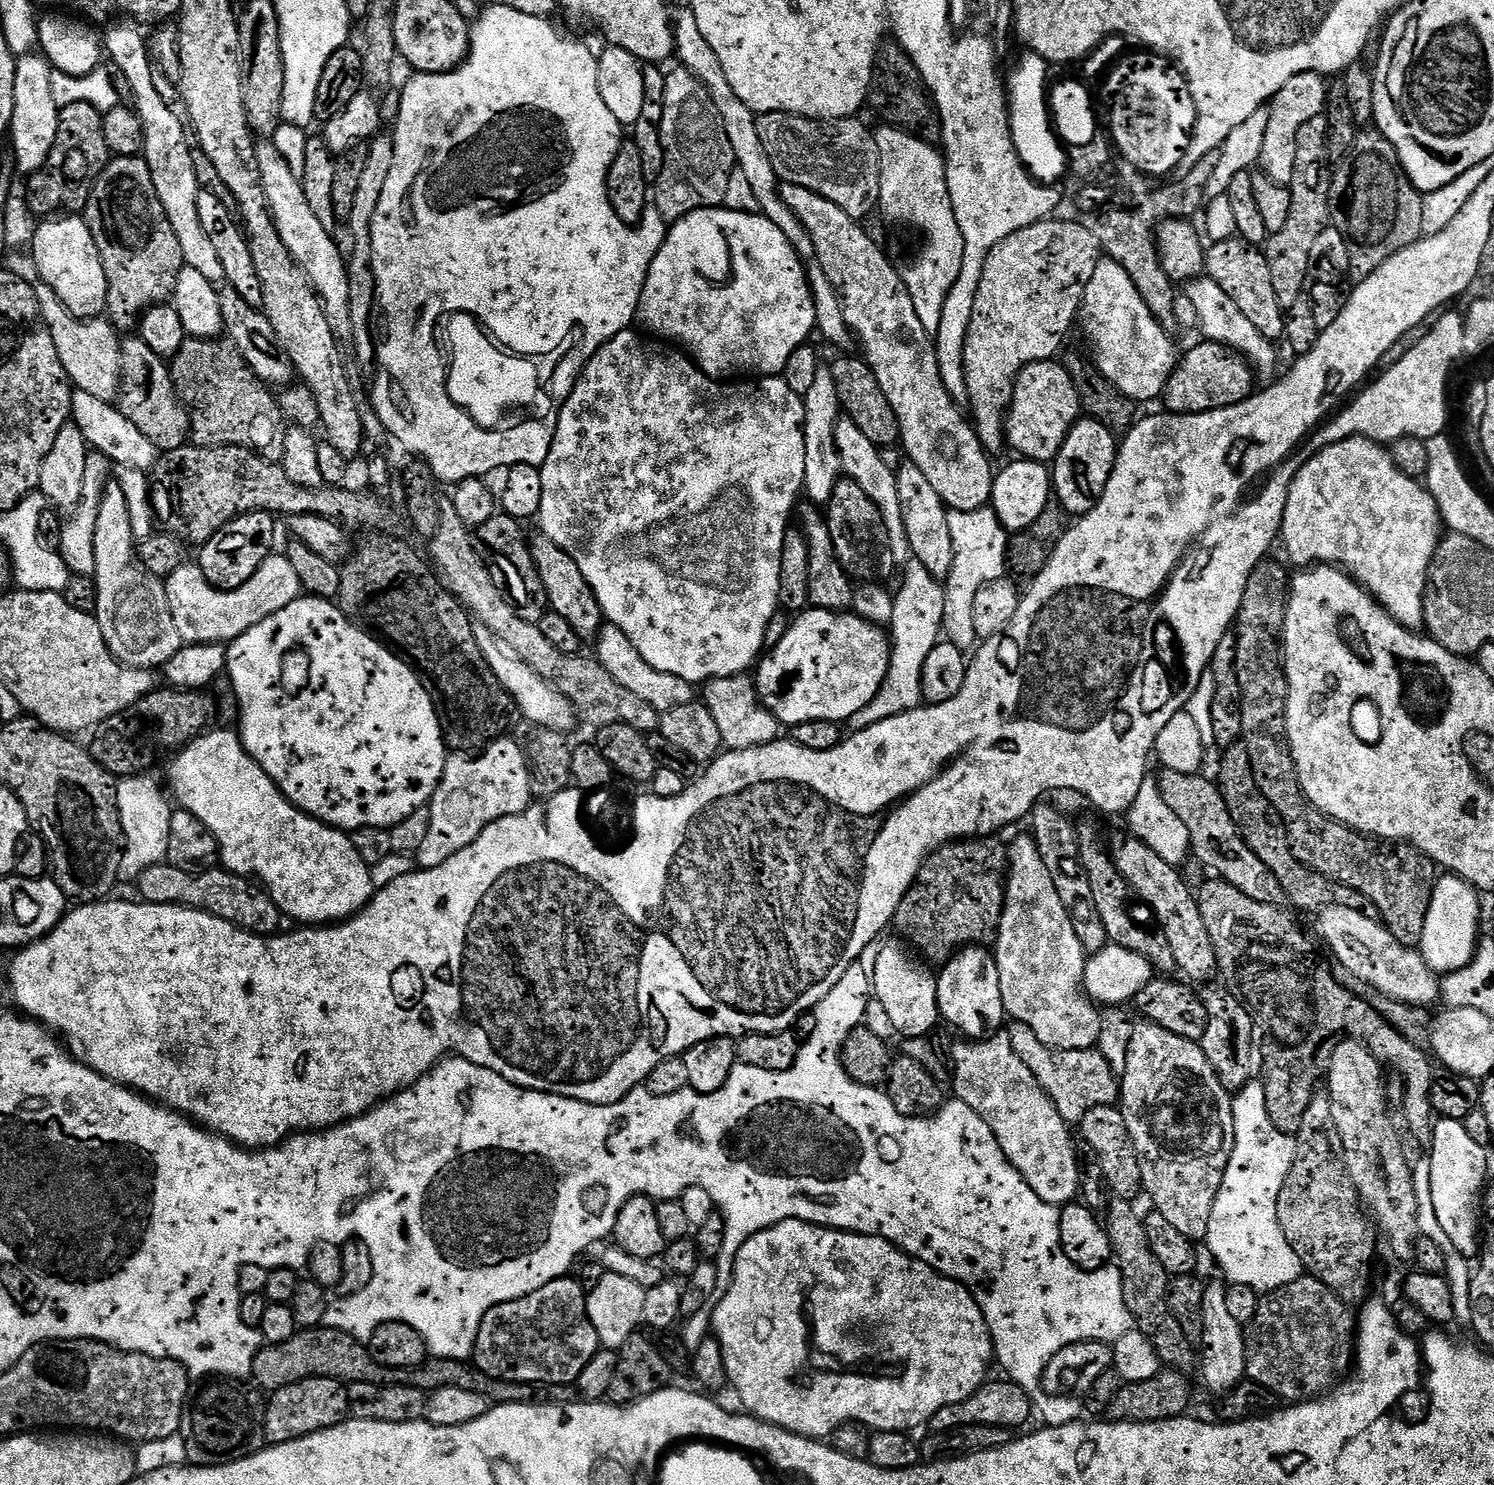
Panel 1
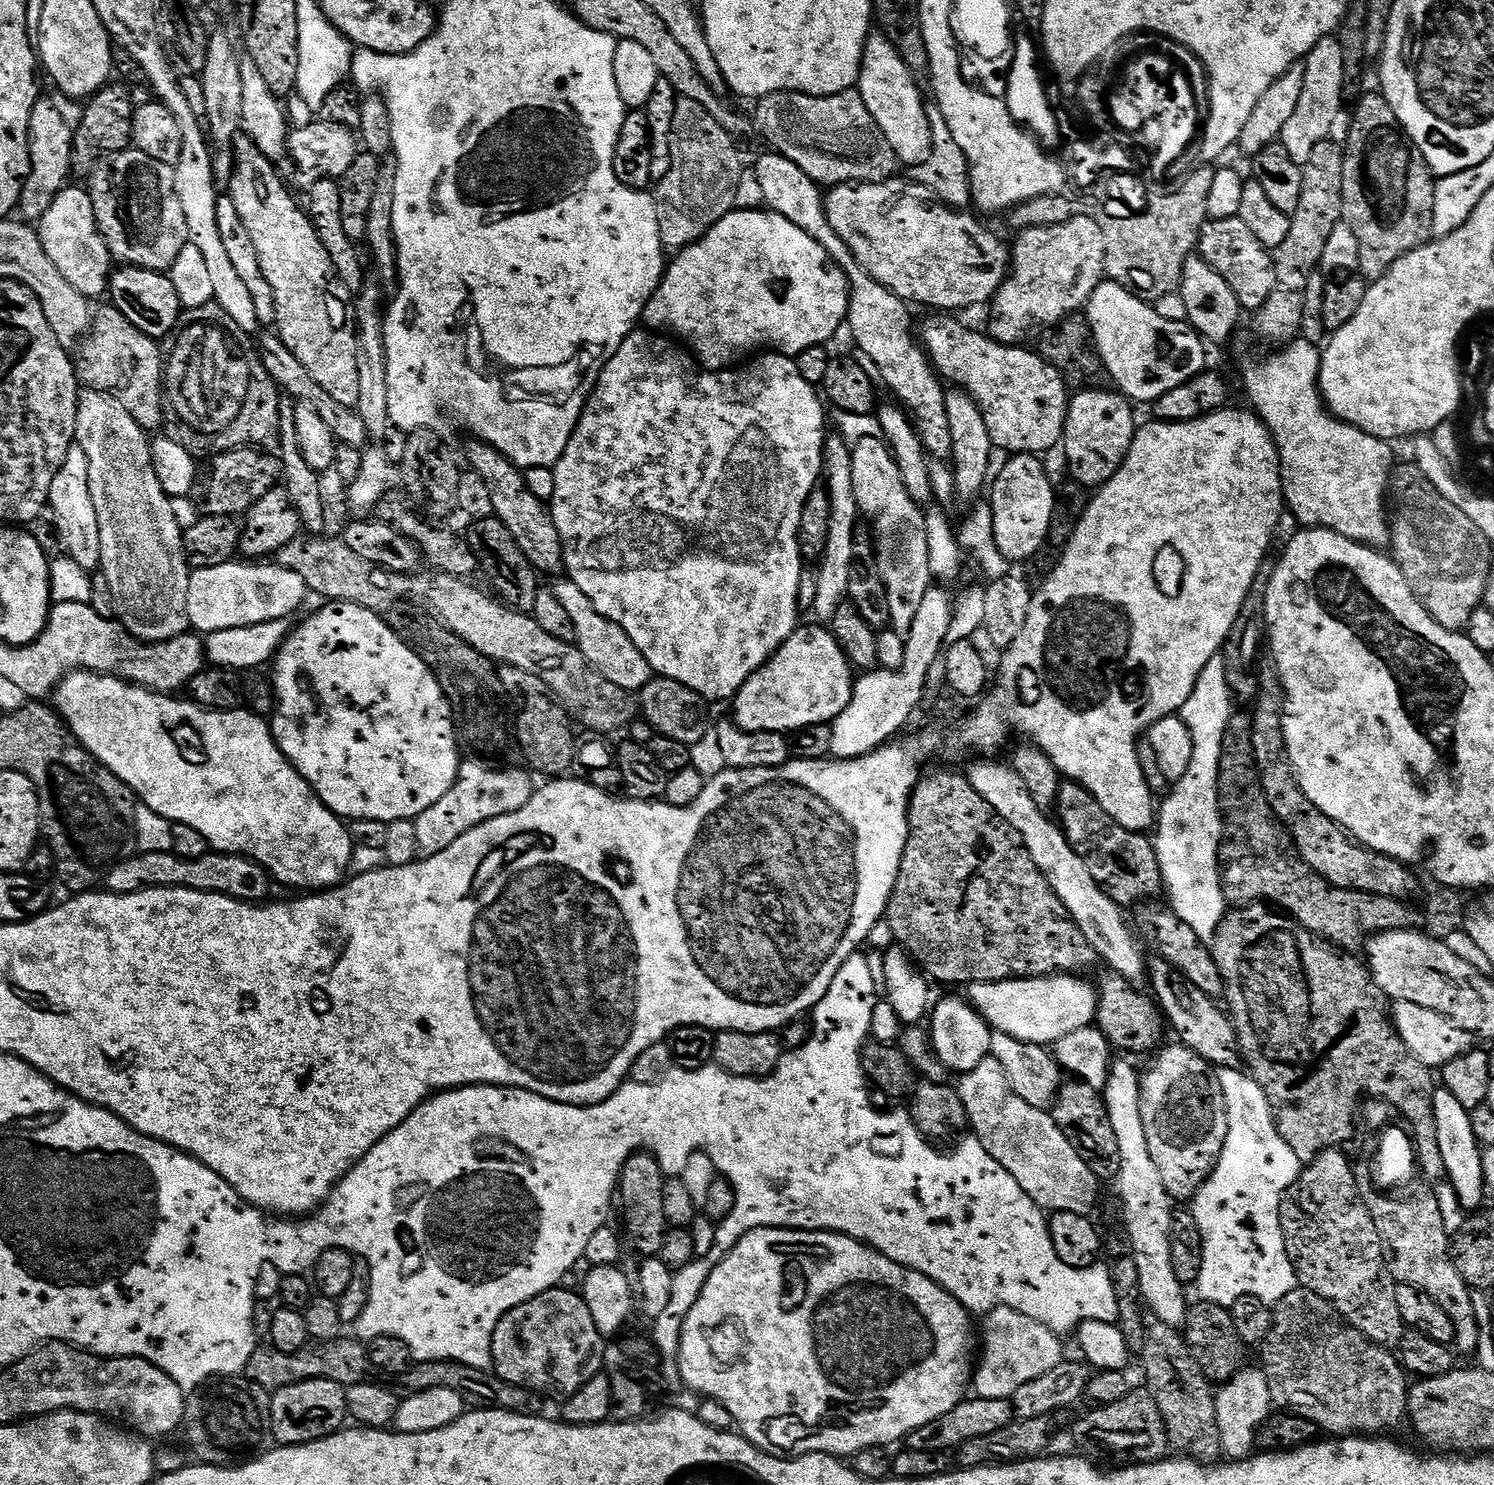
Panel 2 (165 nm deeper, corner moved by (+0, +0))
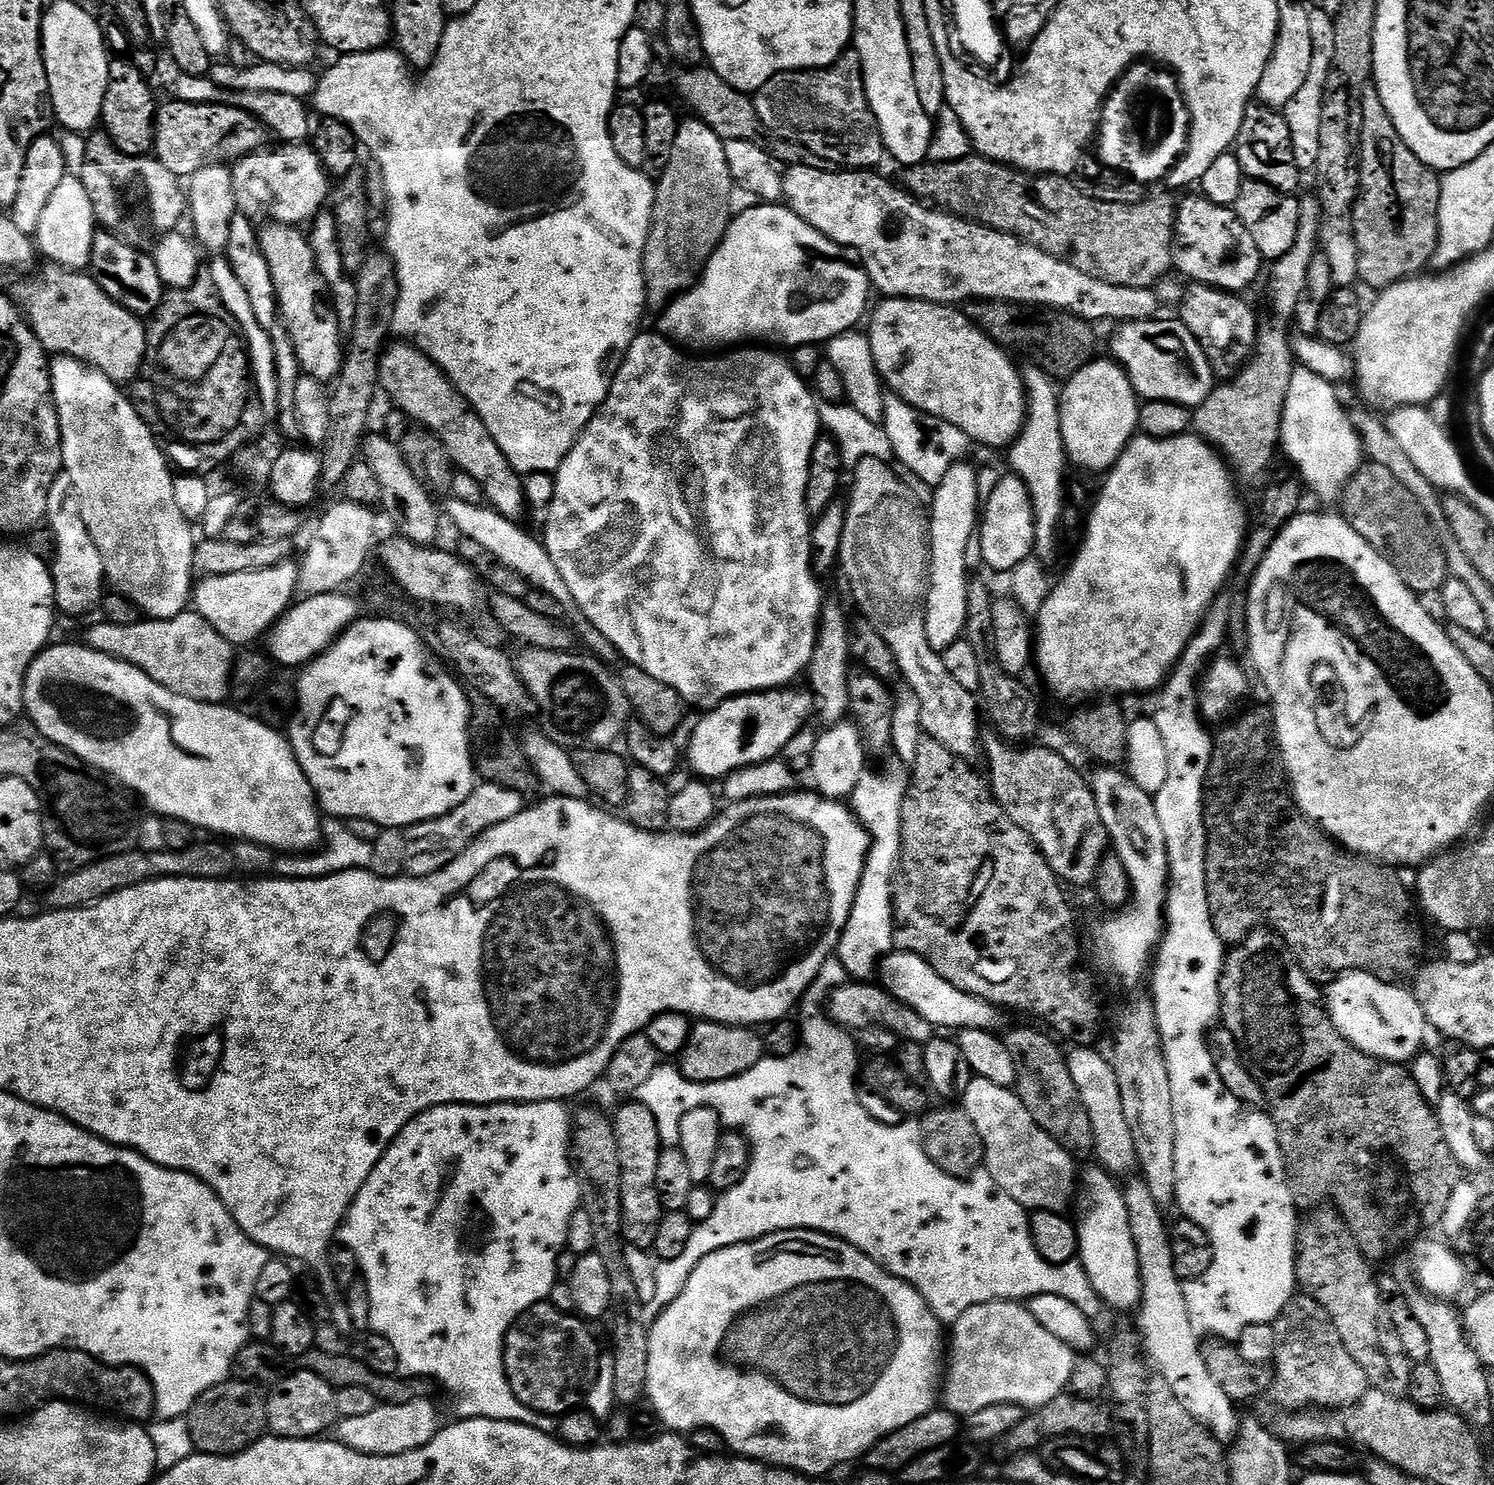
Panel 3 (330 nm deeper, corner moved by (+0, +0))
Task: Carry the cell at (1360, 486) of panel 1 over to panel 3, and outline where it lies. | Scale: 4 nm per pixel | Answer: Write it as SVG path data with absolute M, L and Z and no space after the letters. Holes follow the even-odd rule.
M1297 367L1290 378L1290 390L1286 390L1286 406L1280 427L1282 456L1300 477L1305 489L1320 500L1341 499L1344 488L1352 476L1365 463L1364 443L1356 433L1351 415L1340 405L1336 397L1337 385L1333 381L1314 374L1314 370Z

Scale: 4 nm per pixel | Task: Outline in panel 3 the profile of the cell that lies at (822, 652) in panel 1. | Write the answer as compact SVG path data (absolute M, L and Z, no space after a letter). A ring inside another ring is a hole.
M789 686L779 690L750 692L723 700L715 708L705 711L697 719L692 738L686 744L687 767L689 764L696 771L693 773L705 781L720 782L734 770L777 759L783 753L786 742L790 742L790 738L794 738L794 734L798 734L798 730L809 723L808 715L811 717L814 712L811 691L795 692L796 690L795 687Z

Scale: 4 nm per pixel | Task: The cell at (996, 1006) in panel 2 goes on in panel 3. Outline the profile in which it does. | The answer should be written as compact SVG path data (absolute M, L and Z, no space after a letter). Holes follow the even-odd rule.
M891 951L879 965L878 976L879 979L884 979L881 980L882 986L895 1000L901 1000L906 1006L918 1010L918 1014L922 1014L926 1022L935 1024L937 1029L999 1029L1001 1009L990 1002L980 1000L977 996L971 996L958 990L949 980L937 974L921 956L915 956L913 952Z

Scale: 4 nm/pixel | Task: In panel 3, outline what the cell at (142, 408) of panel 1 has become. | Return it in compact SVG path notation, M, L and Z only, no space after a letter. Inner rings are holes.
M51 262L43 266L45 268L37 276L14 285L11 295L18 301L45 353L56 358L68 356L71 360L80 360L121 386L137 379L148 349L145 321L114 302L87 271L60 268Z

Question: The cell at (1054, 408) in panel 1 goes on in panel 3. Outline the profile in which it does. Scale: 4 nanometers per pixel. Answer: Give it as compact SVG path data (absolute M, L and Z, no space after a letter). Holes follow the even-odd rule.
M884 298L879 301L881 304L871 309L870 319L867 321L866 335L870 342L870 350L874 352L874 366L878 370L881 380L884 381L884 387L889 393L900 396L910 406L922 410L931 416L940 416L946 422L958 426L962 434L968 436L973 445L985 444L988 448L1007 449L1020 437L1020 432L1024 428L1024 421L1028 418L1028 394L1024 386L1024 377L1021 369L1012 365L1012 360L1007 351L1001 348L995 340L989 338L987 332L978 330L972 324L968 323L967 316L963 311L957 310L952 306L942 304L928 304L925 300L901 300L899 298Z

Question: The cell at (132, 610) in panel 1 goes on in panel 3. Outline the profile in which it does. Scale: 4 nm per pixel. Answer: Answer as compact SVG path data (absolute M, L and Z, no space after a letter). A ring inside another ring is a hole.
M68 356L53 359L50 364L50 371L52 374L52 398L56 401L56 413L60 415L60 440L64 443L62 446L63 471L70 478L70 482L74 482L74 490L78 494L78 502L82 506L82 518L86 522L86 530L90 530L90 538L94 538L94 546L98 546L98 554L102 554L107 583L115 591L121 592L130 602L139 606L145 617L153 620L173 620L178 614L186 611L194 596L192 563L194 562L198 540L197 537L192 537L193 525L182 514L182 510L178 510L178 502L174 502L174 472L170 467L170 461L165 456L163 447L146 426L146 422L137 414L136 404L133 401L128 401L120 393L123 392L121 385L103 376L98 369L89 368L82 361L71 360Z

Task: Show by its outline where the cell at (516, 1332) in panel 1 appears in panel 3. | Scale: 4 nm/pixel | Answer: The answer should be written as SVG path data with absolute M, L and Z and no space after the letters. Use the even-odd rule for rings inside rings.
M552 1302L535 1304L530 1311L522 1313L512 1323L511 1330L504 1338L504 1373L510 1382L510 1390L514 1390L516 1397L527 1408L553 1418L579 1409L585 1403L588 1391L596 1381L596 1375L600 1373L602 1349L596 1345L596 1340L588 1329L591 1327L579 1315L569 1312L555 1308Z

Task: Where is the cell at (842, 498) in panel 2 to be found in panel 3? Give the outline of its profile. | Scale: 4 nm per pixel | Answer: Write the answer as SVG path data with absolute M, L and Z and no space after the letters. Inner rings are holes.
M825 603L820 609L820 627L816 629L816 645L812 661L808 664L807 679L812 679L810 691L814 701L814 712L824 726L839 724L850 712L850 690L848 677L854 661L850 654L850 616L840 604Z

